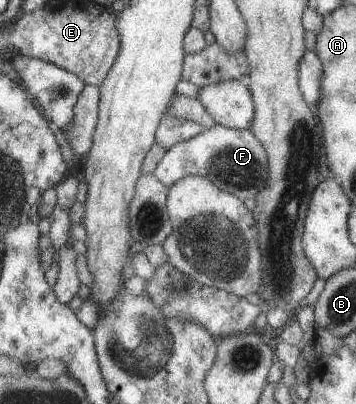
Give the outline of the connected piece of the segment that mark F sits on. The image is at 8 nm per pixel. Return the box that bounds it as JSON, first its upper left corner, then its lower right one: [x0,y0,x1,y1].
[153,124,267,199]

